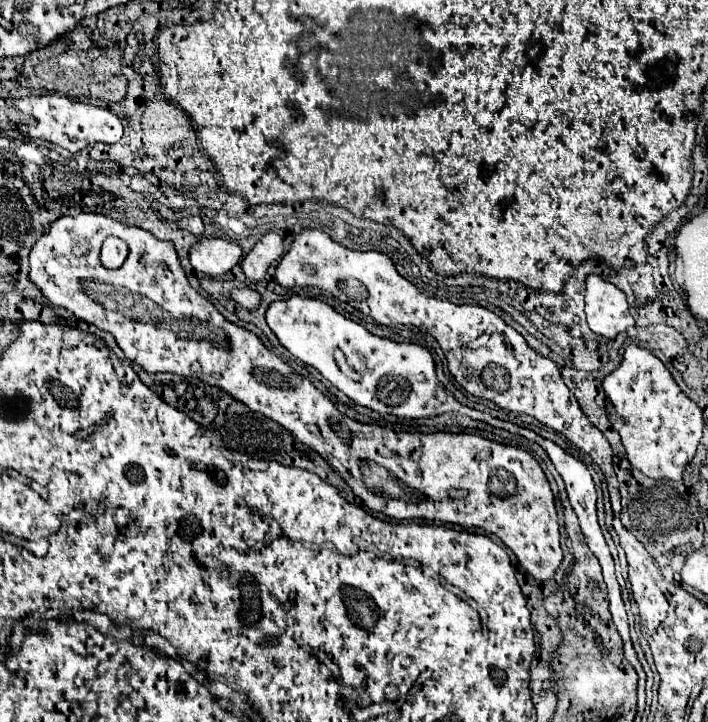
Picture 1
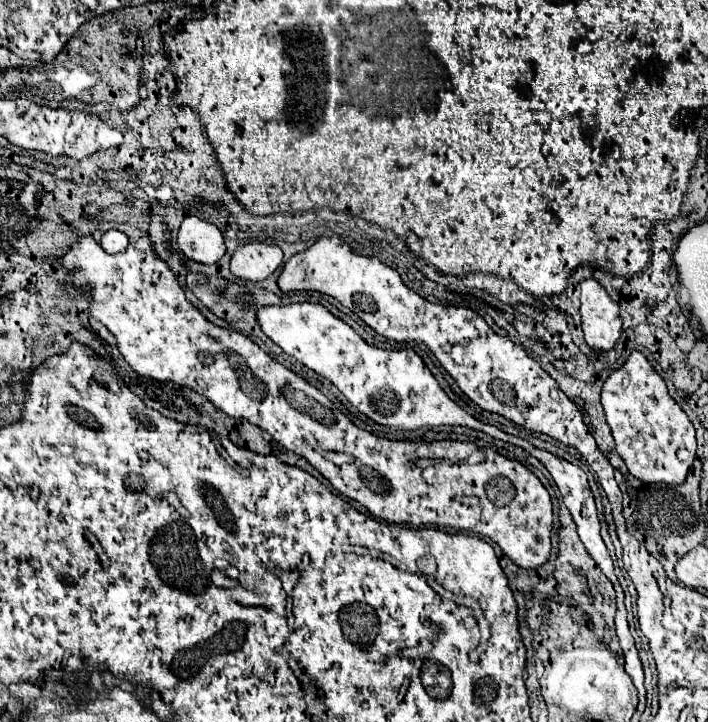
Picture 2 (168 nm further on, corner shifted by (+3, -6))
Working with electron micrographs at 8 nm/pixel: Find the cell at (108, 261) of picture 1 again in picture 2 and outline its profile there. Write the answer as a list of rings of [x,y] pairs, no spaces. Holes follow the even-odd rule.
[[[110,229],[102,235],[102,249],[106,253],[120,253],[128,247],[128,237],[126,233],[118,231],[118,229]]]

